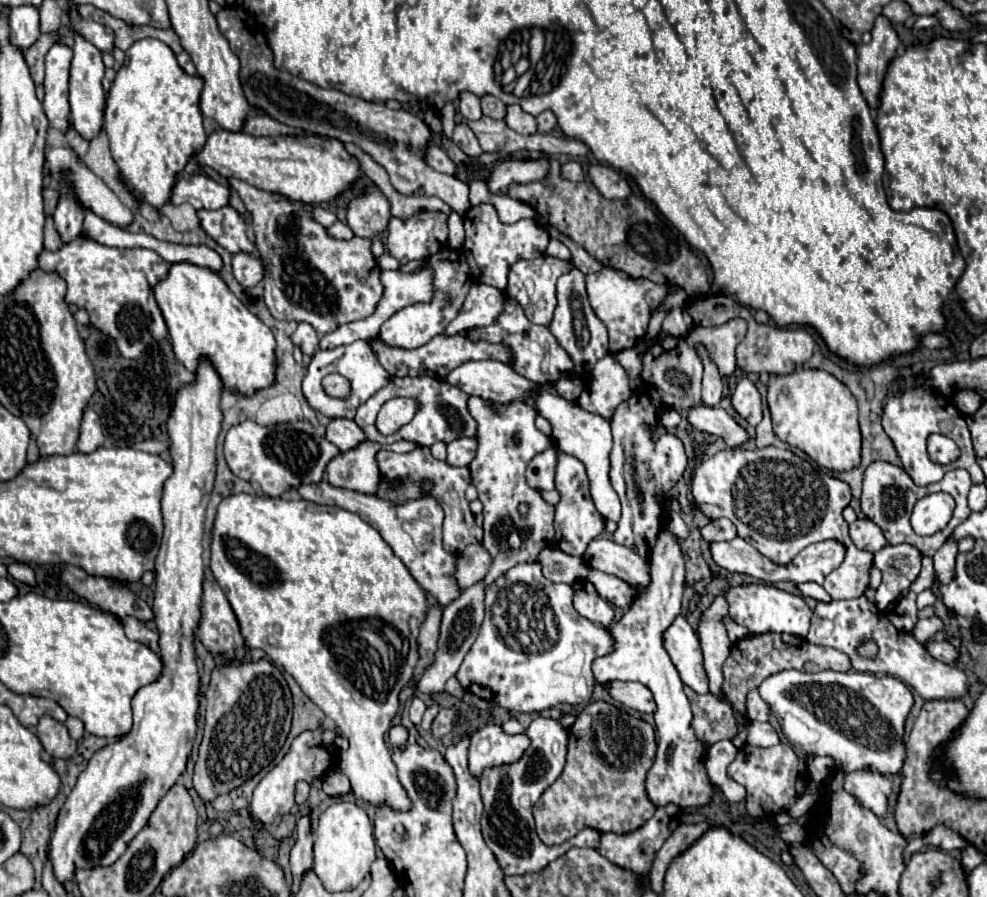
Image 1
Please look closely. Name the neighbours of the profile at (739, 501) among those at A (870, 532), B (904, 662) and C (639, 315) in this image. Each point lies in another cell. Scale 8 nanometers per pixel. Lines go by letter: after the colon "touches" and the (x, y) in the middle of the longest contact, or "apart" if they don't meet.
A: touches (854, 543)
B: touches (849, 598)
C: apart

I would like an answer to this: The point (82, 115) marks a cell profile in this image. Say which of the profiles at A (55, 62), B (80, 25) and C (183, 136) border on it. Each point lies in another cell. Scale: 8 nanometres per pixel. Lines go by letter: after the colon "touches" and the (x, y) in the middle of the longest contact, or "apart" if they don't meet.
A: touches (68, 82)
B: touches (88, 40)
C: touches (103, 110)

